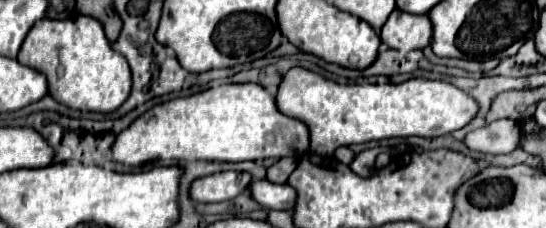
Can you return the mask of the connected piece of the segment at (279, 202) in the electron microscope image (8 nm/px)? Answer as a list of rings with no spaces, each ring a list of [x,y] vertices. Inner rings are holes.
[[[255,180],[249,186],[249,190],[251,190],[251,196],[267,210],[293,210],[297,202],[297,192],[289,184]]]

